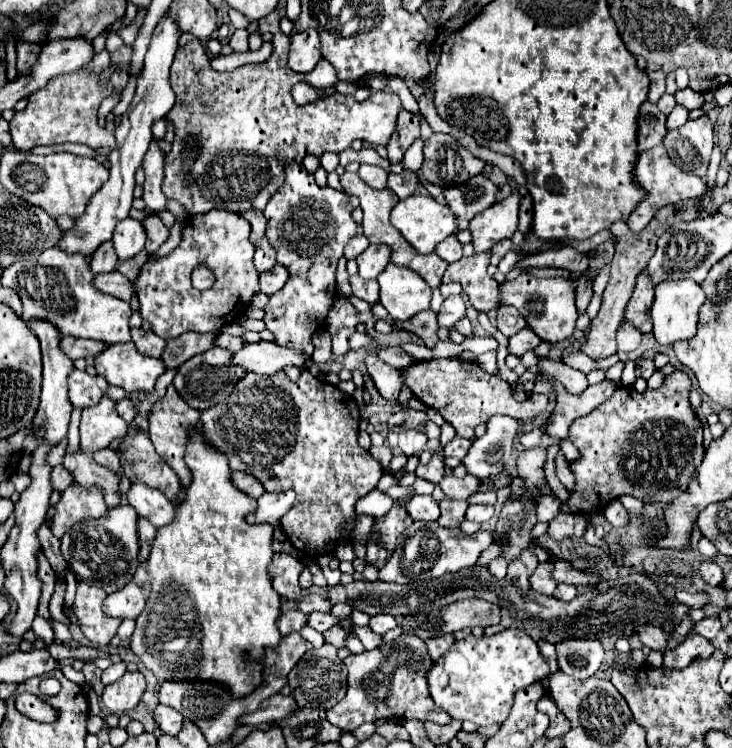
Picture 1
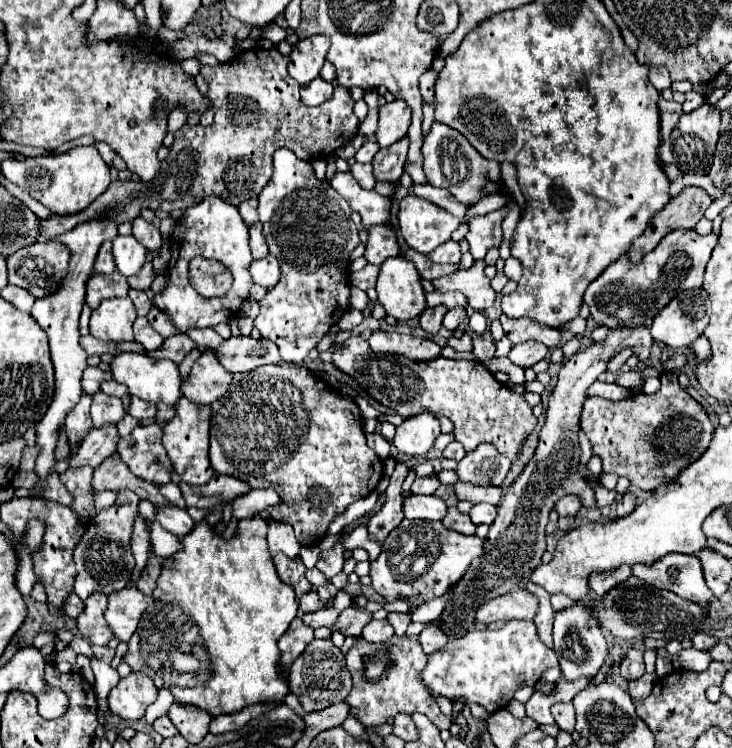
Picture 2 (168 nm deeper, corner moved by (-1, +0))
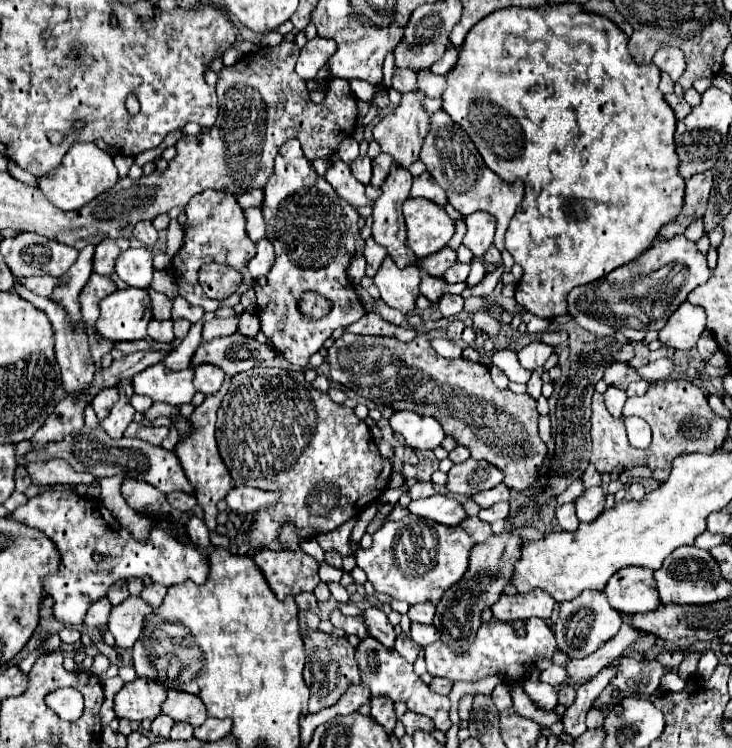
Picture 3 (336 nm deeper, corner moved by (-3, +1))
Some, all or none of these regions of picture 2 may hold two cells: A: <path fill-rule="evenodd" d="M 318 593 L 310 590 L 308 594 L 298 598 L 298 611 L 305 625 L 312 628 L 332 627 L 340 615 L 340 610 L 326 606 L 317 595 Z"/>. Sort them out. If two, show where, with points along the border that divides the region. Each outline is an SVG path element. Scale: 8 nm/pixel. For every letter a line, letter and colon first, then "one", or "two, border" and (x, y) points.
A: two, border (327, 606), (313, 611), (300, 614)

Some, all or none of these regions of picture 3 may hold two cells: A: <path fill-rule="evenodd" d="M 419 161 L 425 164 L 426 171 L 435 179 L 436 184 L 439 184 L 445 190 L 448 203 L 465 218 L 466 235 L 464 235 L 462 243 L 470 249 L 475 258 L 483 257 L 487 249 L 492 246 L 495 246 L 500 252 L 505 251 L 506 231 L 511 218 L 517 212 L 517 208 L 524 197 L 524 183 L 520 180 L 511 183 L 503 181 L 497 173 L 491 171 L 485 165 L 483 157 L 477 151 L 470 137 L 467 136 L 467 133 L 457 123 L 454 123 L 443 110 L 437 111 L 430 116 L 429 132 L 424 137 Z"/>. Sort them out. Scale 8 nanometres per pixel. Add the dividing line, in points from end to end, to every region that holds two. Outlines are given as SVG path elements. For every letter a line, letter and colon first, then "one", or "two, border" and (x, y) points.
A: two, border (464, 217), (474, 211), (482, 210), (488, 212), (496, 221), (493, 235), (494, 245)

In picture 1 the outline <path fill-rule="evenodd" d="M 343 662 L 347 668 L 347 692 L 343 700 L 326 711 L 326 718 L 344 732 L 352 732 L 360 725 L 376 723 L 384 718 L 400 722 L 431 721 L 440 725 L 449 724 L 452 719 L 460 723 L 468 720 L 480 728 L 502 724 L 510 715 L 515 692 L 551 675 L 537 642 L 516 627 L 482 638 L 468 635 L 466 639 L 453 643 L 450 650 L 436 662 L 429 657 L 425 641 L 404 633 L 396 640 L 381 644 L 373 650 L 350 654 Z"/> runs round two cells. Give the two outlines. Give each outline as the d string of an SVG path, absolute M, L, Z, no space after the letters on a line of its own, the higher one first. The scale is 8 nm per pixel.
M509 627L493 636L484 635L482 638L475 638L473 635L468 635L466 639L457 640L448 652L433 662L427 677L429 694L436 706L444 710L453 720L460 721L460 723L468 720L482 728L483 726L502 724L510 715L515 692L534 682L544 680L549 675L551 673L547 660L540 653L537 642L523 630Z
M402 634L396 640L370 651L350 654L343 660L347 668L347 692L343 700L326 711L326 718L344 732L352 732L365 723L382 719L431 721L446 725L453 719L436 706L429 694L428 672L433 661L425 641Z

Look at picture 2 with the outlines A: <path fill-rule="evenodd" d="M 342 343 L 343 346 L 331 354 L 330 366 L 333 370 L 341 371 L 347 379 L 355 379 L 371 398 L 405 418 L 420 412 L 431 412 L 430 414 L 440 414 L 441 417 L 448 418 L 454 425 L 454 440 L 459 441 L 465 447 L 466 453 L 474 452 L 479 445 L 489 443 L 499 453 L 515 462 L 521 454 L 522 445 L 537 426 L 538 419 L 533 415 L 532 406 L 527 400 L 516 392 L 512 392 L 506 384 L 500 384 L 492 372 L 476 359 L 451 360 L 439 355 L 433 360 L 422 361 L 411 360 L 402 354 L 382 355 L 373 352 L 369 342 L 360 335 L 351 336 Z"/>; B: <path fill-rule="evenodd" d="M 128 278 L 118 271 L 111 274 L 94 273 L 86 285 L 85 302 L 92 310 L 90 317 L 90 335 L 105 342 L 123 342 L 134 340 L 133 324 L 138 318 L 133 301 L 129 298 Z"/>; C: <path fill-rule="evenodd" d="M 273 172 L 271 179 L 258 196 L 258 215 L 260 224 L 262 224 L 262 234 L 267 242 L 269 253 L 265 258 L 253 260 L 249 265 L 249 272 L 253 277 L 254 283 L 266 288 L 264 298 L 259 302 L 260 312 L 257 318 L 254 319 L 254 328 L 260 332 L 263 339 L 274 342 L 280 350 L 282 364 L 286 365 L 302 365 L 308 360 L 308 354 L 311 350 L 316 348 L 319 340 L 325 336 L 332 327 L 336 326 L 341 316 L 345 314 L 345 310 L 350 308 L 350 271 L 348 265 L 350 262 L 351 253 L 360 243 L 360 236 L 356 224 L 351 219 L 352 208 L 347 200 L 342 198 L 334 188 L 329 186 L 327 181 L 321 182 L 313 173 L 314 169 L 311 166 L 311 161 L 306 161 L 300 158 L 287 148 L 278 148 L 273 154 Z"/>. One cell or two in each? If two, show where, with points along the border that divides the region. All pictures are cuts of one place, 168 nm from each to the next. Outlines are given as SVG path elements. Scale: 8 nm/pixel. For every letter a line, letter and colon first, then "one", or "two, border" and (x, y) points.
A: one
B: two, border (128, 295), (106, 298), (92, 310)
C: two, border (269, 253), (276, 258), (279, 264), (280, 275), (276, 284), (266, 289)

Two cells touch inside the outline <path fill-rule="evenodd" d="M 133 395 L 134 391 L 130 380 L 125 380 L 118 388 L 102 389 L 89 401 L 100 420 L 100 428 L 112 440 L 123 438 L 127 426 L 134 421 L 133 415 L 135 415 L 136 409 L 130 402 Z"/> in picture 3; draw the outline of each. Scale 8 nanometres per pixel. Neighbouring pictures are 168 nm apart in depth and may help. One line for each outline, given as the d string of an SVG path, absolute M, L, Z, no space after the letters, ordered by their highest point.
M130 380L122 381L118 386L119 400L112 405L110 414L100 420L100 428L107 433L112 440L123 438L127 426L131 424L136 409L132 407L130 399L134 395Z
M108 387L94 395L94 398L89 401L89 404L95 410L99 420L103 420L104 417L107 417L107 415L110 414L112 405L114 405L118 400L118 388Z

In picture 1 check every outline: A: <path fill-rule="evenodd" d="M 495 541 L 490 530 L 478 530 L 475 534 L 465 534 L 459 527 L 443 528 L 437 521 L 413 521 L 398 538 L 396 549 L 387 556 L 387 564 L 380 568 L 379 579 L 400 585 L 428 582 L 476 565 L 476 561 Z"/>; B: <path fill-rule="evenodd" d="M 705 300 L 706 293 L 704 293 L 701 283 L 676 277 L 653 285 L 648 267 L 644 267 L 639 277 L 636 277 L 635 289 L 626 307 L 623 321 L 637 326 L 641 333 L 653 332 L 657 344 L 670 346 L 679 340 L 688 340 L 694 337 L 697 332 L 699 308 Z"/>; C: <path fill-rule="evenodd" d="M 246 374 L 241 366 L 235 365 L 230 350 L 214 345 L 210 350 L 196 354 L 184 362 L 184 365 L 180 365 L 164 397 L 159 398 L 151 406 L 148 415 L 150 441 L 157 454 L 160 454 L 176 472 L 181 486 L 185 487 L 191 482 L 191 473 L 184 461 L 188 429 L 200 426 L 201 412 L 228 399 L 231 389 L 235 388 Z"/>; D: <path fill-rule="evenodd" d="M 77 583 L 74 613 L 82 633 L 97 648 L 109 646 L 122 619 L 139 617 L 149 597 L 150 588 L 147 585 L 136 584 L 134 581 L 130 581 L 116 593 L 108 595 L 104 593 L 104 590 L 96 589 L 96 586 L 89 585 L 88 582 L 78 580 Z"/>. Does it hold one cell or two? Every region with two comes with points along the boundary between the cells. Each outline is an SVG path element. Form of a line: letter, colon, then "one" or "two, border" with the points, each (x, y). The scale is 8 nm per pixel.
A: one
B: two, border (655, 285), (654, 296), (650, 306), (653, 331)
C: two, border (173, 383), (172, 385), (177, 393), (200, 413)
D: two, border (107, 595), (102, 601), (102, 610), (109, 616), (121, 619)

